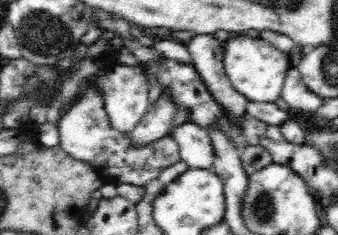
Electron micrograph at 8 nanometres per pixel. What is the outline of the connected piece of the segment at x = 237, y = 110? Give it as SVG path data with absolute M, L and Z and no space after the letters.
M198 34L185 45L192 58L193 66L203 80L205 89L210 93L212 101L218 104L218 109L222 112L222 119L226 119L226 123L230 124L230 128L234 128L234 132L241 132L241 129L245 128L245 117L248 116L247 105L249 100L234 90L226 75L226 70L223 69L224 43L218 41L212 34Z

